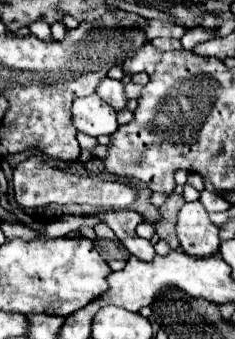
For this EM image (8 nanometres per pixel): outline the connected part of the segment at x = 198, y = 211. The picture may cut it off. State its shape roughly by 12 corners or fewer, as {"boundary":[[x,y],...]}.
{"boundary":[[200,202],[178,212],[176,234],[190,256],[218,252],[218,226]]}

